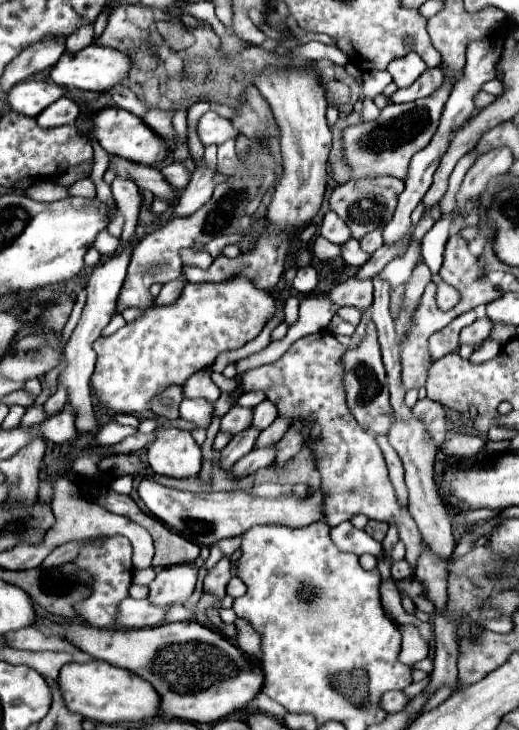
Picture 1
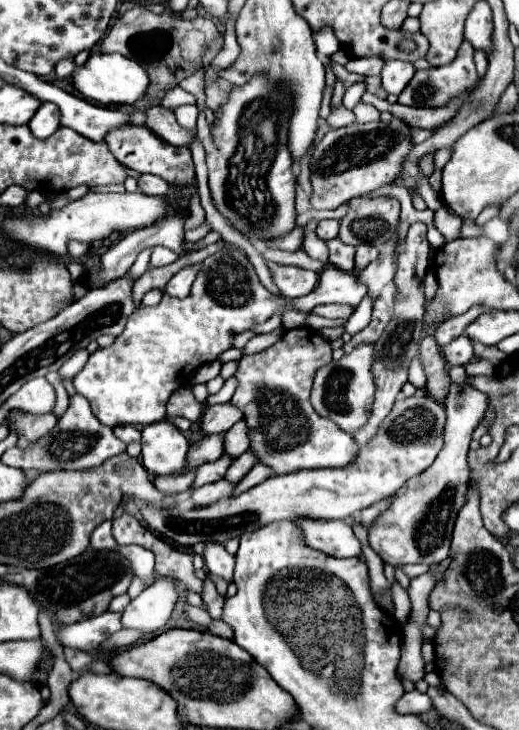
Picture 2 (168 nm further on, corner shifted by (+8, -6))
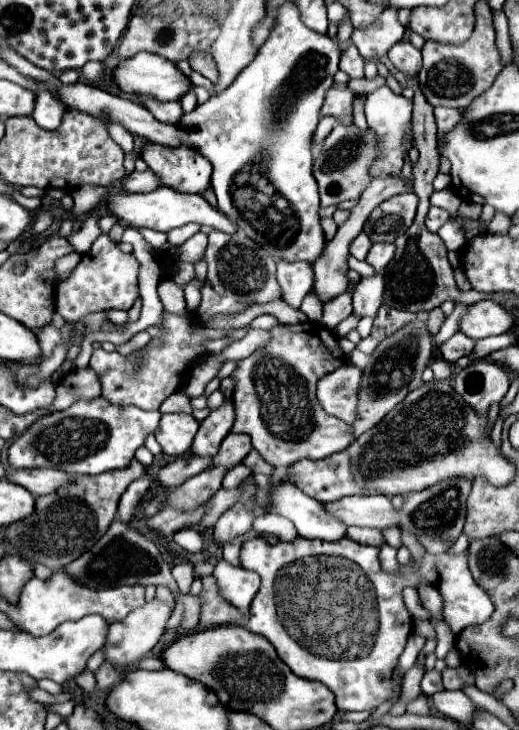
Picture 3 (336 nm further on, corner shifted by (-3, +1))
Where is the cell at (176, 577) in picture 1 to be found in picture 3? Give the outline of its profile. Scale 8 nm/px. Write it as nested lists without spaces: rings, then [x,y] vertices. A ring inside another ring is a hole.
[[[156,596],[152,600],[146,600],[146,604],[142,604],[140,608],[132,610],[124,620],[114,622],[108,630],[108,640],[104,644],[104,652],[106,652],[106,660],[112,662],[116,668],[124,668],[128,670],[132,664],[136,664],[142,656],[146,656],[156,642],[160,640],[160,636],[166,630],[166,622],[172,614],[170,604],[160,602]]]

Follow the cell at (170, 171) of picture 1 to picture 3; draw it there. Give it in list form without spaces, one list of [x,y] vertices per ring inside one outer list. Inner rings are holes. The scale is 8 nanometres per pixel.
[[[148,168],[148,170],[144,170],[144,172],[132,172],[130,176],[126,176],[122,182],[120,182],[120,186],[126,190],[126,192],[152,192],[152,190],[156,190],[158,186],[160,186],[162,182],[160,182],[160,178]]]

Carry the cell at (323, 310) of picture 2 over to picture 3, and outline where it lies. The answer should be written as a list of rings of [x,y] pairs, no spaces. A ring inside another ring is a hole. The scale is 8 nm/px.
[[[344,292],[328,302],[324,302],[324,316],[322,324],[328,326],[328,330],[334,330],[344,318],[352,314],[352,294]]]

